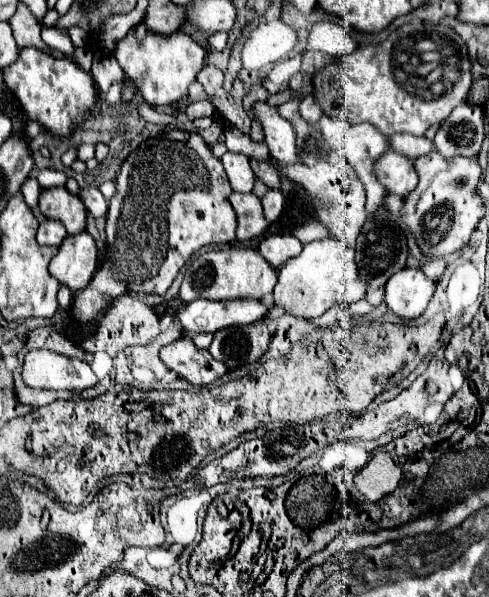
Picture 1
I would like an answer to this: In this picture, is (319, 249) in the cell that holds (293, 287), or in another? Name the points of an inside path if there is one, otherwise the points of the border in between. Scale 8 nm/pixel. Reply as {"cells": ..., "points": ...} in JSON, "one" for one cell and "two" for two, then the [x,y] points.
{"cells":"one","points":[[300,268]]}

